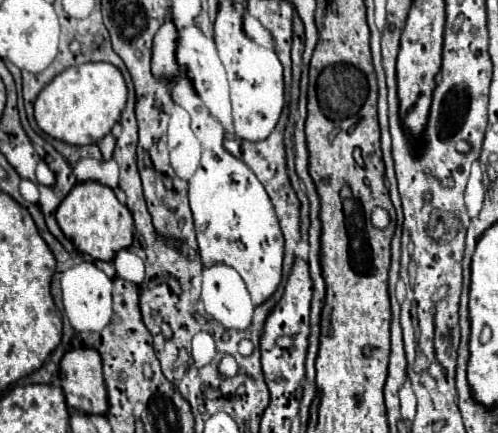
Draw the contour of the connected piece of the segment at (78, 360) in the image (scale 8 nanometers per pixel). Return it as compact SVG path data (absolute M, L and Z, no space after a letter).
M73 349L61 359L61 387L67 405L89 415L109 411L101 357L95 349Z

